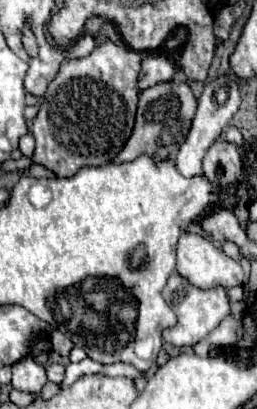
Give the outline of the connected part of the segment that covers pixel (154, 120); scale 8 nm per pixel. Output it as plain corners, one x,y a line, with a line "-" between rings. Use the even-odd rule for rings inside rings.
163,82
157,86
151,86
139,94
139,108
137,108
137,120
135,128
129,136
129,142
125,142
121,154
113,158
113,162
131,162
133,158
147,154
157,158
159,162
173,156
179,150
179,144
187,136
191,128
191,120
197,110
195,96
187,96
185,90
191,90
187,84
175,84
175,82

